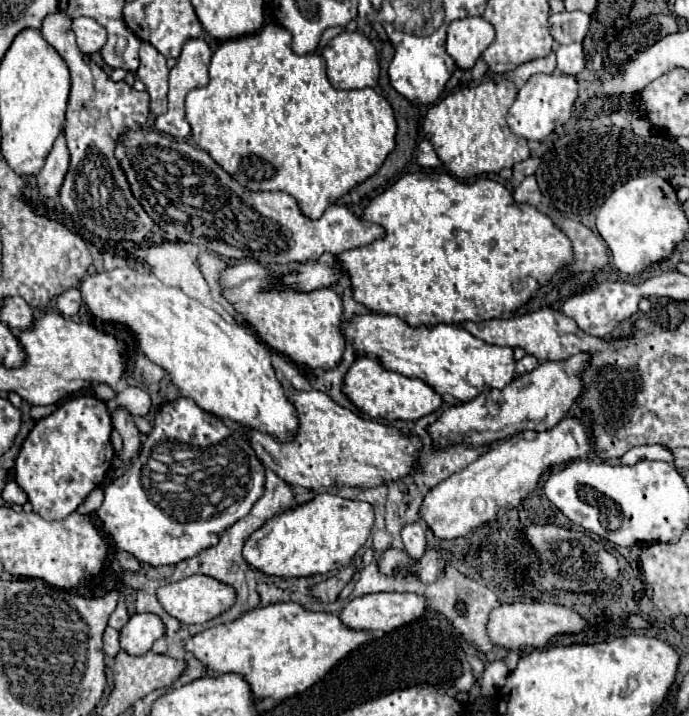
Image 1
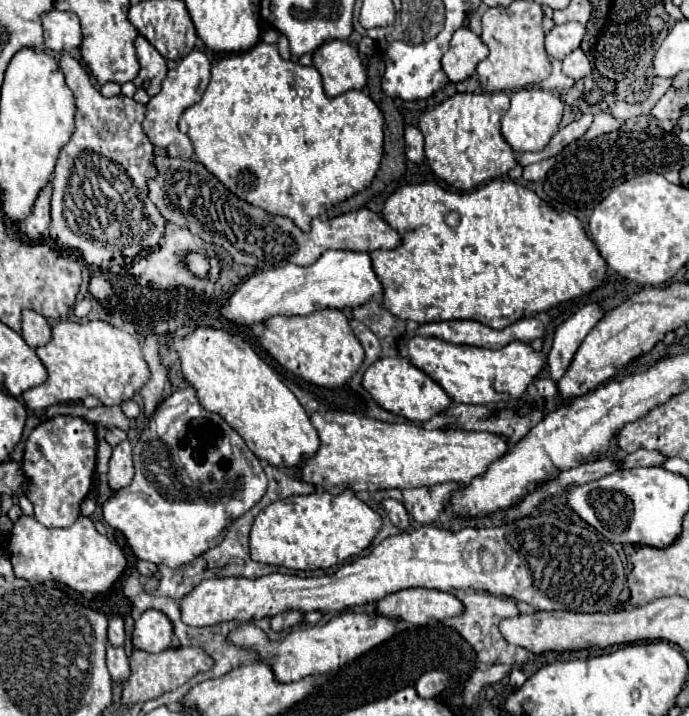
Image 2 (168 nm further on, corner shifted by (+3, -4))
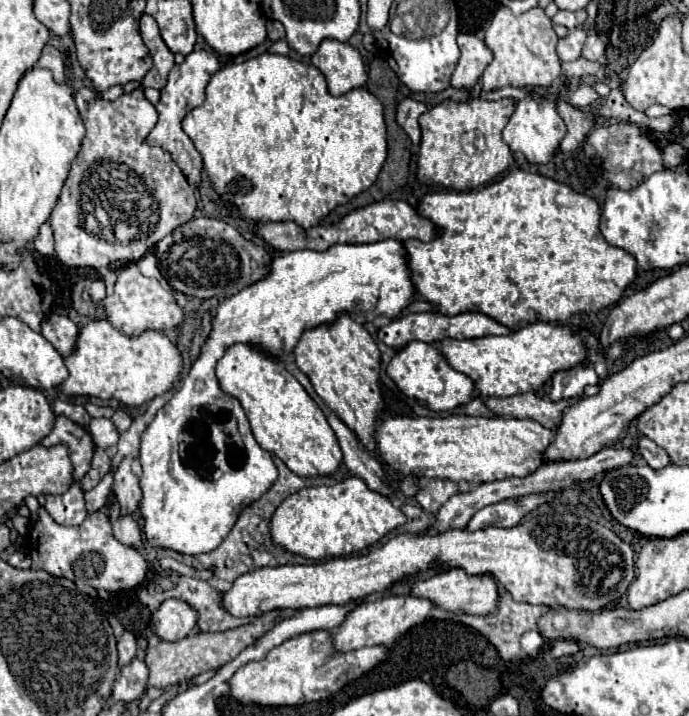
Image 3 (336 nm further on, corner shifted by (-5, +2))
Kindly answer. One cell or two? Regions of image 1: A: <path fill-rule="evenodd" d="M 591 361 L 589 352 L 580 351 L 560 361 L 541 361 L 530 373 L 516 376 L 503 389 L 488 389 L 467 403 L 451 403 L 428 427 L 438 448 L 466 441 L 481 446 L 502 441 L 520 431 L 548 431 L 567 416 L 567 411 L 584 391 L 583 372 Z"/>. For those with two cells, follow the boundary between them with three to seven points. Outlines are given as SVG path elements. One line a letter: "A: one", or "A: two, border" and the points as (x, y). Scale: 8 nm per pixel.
A: one

